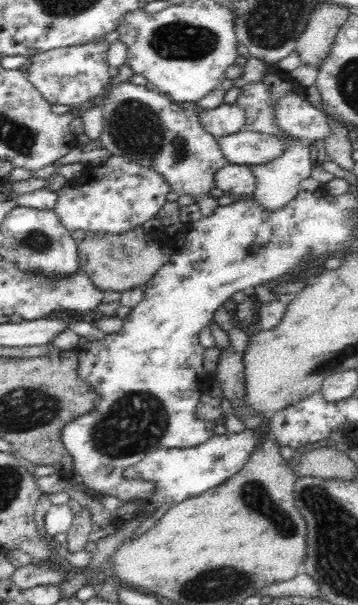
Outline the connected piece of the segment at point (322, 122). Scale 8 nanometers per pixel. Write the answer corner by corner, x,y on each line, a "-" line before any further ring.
288,91
276,101
274,127
304,142
324,141
333,125
324,110
318,110
306,100
301,91

